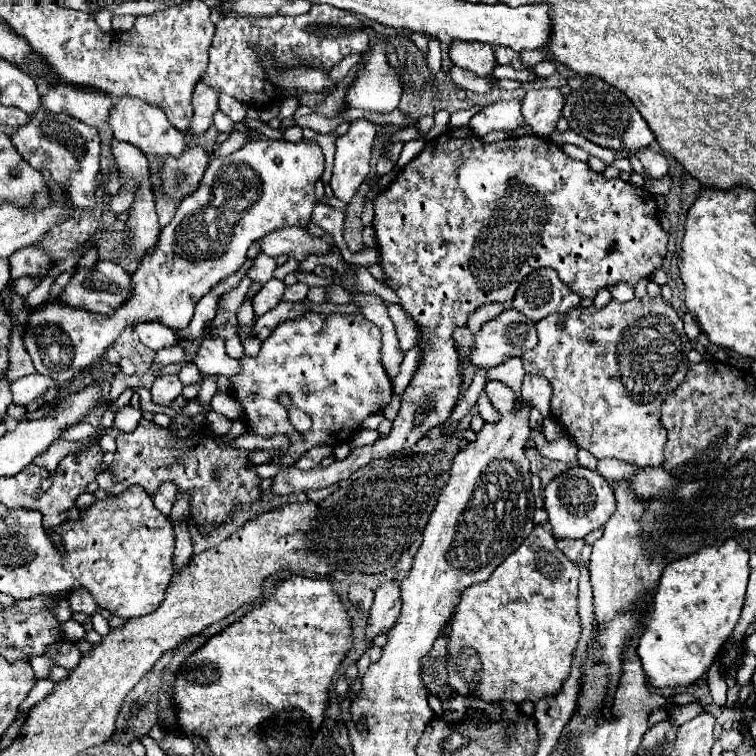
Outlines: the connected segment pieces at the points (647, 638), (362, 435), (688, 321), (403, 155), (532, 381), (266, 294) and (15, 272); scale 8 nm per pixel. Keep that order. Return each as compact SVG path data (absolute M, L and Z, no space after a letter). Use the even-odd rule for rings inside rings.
M726 540L664 568L652 598L648 628L638 644L638 656L652 688L690 686L710 668L740 618L750 574L748 558L750 554L736 540Z
M360 430L354 438L354 446L364 446L364 444L372 444L374 440L380 438L378 430Z
M686 312L682 320L683 320L684 332L686 332L686 336L688 336L690 340L696 340L696 336L700 334L700 328L698 328L698 324L696 324L696 320L694 320L694 316L692 316L690 312Z
M410 140L410 142L406 142L404 144L404 148L402 148L402 152L400 152L400 158L398 158L398 166L402 168L402 166L406 166L412 158L416 158L418 154L420 154L420 150L424 148L424 140Z
M526 374L522 382L522 396L528 400L534 408L540 410L542 416L550 414L550 398L552 398L552 386L544 376L532 376Z
M270 278L264 288L254 296L252 300L252 306L254 306L254 314L256 318L260 318L262 314L266 314L268 310L272 310L280 300L282 300L282 294L284 294L284 282L278 280L278 278Z
M38 246L20 248L8 260L10 260L10 280L18 280L22 276L46 274L52 268L50 258Z

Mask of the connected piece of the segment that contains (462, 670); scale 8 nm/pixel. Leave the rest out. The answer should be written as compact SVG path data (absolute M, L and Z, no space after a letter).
M536 526L532 536L510 554L492 576L464 590L452 616L452 634L448 648L448 686L460 696L474 696L484 702L538 702L562 690L570 674L574 650L582 634L578 618L578 576L580 570L556 546L552 532Z

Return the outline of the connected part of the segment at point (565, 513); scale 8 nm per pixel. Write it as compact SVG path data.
M576 464L558 474L546 486L544 508L548 512L548 522L552 524L552 532L556 538L584 538L588 532L604 526L604 522L612 516L616 504L610 484L598 472Z

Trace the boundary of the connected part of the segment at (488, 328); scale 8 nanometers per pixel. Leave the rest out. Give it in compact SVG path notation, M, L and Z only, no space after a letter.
M508 308L504 310L498 318L488 320L476 334L474 334L474 348L470 352L470 362L476 368L492 368L502 364L506 358L512 356L522 356L526 350L534 348L538 344L538 336L536 336L536 328L534 324L522 316L518 310Z

